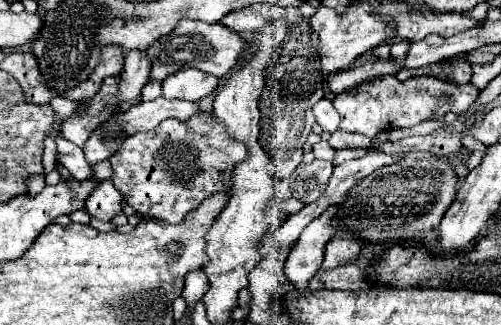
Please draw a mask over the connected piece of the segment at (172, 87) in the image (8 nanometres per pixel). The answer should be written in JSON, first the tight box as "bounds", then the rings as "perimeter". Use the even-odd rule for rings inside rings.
{"bounds":[162,68,218,102],"perimeter":[[[184,68],[180,72],[170,74],[164,80],[162,96],[168,100],[190,100],[196,102],[218,88],[218,78],[210,76],[196,68]]]}

